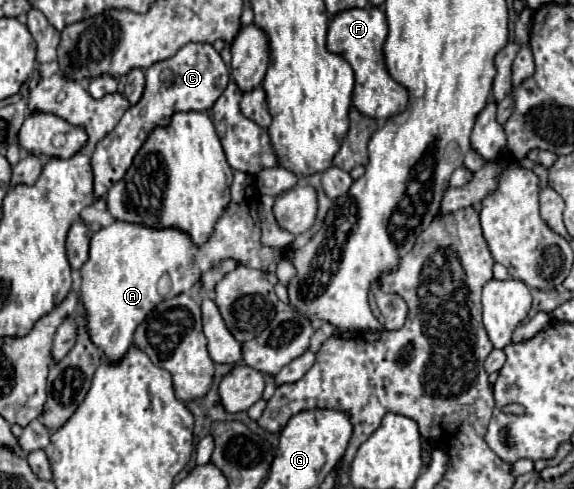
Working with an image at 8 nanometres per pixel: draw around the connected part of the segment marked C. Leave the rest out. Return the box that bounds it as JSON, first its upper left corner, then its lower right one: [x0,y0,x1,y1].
[94,42,230,198]

